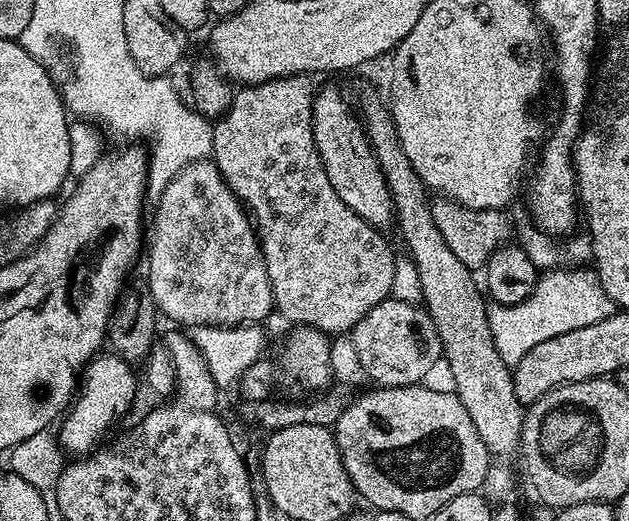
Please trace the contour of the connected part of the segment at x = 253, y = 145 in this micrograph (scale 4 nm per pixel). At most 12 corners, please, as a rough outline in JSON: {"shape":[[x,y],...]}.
{"shape":[[313,86],[231,95],[210,157],[274,309],[346,335],[397,254],[329,184]]}

